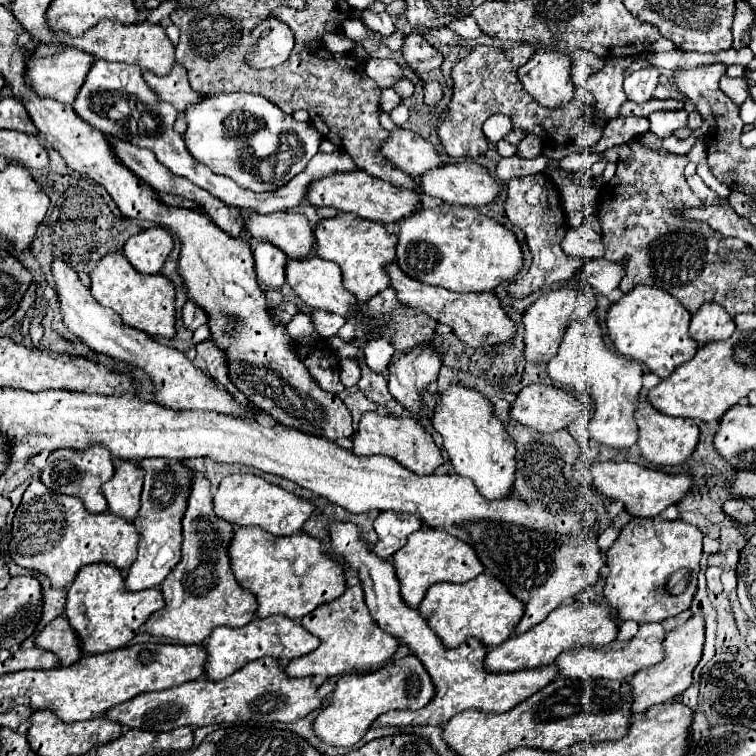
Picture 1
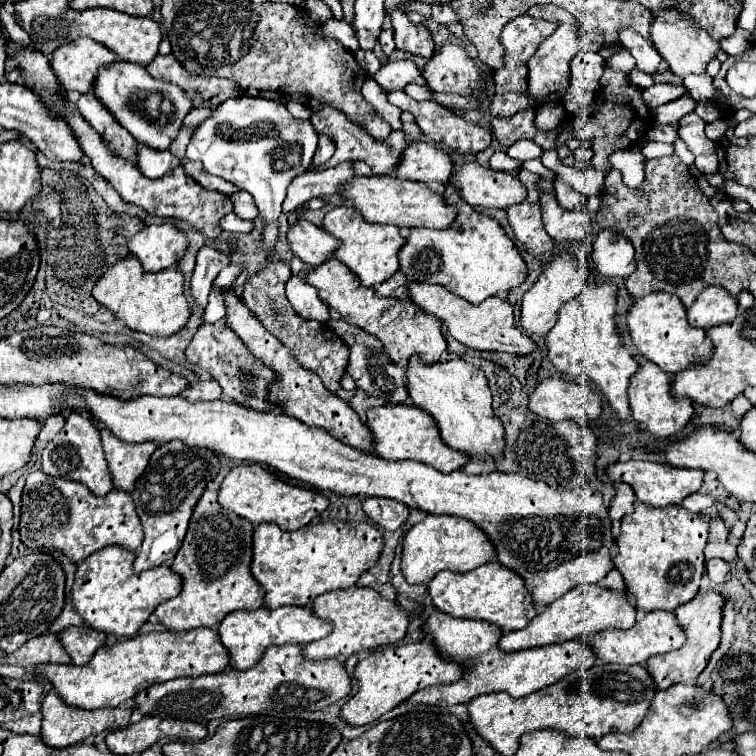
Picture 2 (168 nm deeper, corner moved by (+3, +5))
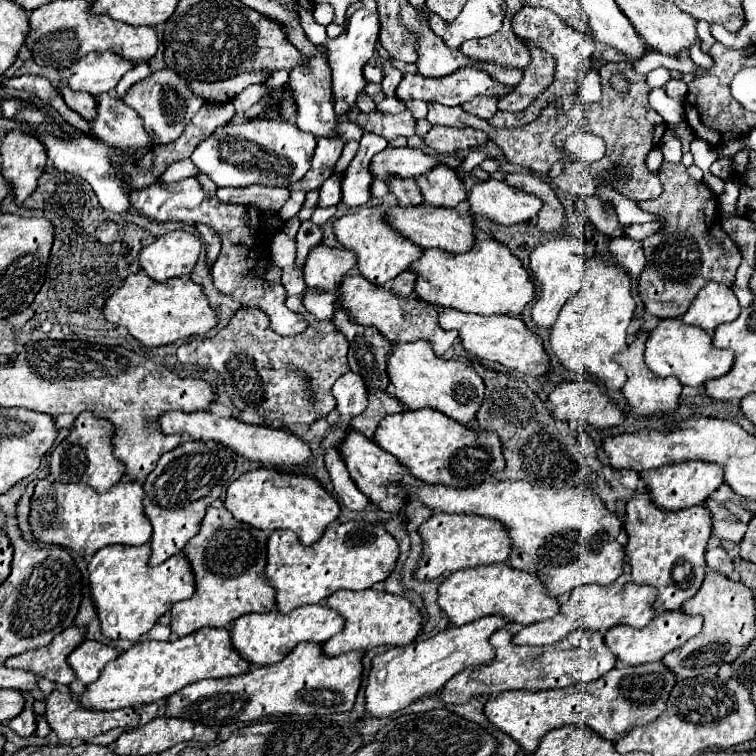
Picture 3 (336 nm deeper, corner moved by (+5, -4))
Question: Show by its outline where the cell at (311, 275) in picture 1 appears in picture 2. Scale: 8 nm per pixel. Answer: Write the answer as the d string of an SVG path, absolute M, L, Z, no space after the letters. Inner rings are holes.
M329 259L323 265L315 267L305 281L313 285L319 291L319 299L325 301L329 307L337 309L341 317L347 323L359 325L367 333L375 335L383 341L385 351L391 361L405 365L411 355L419 355L425 363L437 363L441 361L441 355L447 351L447 341L441 333L441 321L437 317L431 317L421 311L413 301L409 299L395 299L395 297L377 297L375 289L371 287L359 287L359 281L339 259Z

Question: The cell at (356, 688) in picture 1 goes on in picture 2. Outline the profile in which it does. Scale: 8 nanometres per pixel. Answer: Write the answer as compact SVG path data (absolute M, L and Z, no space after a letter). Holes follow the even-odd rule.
M431 639L409 641L407 645L387 645L373 651L369 657L361 659L355 667L355 677L359 679L359 693L351 697L343 709L341 719L351 725L367 725L407 701L413 693L441 683L453 683L461 679L463 669L457 663L449 663L447 659L439 659L439 651L435 651L435 643Z

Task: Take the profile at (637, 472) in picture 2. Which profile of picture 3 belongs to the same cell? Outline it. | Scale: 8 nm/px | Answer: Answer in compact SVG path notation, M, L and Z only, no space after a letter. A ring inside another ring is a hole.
M671 464L653 472L641 472L639 476L645 482L651 502L661 510L683 510L697 506L723 484L723 476L717 464Z

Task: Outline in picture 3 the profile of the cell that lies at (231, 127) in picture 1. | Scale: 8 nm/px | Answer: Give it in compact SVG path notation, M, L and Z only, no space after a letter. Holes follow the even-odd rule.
M253 118L243 124L219 126L207 140L203 140L191 154L193 164L207 174L219 188L245 186L291 186L299 182L311 166L315 136L275 118Z

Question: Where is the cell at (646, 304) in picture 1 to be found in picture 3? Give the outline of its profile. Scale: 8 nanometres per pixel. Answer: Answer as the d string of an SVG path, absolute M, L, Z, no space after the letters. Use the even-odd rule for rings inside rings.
M663 318L653 330L649 330L645 342L645 364L659 378L675 376L685 386L701 386L707 380L729 372L733 364L733 352L713 348L711 336L701 328L689 326L679 318Z

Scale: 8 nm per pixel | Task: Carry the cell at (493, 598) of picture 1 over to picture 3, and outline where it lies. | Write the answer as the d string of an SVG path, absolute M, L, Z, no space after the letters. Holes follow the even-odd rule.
M505 562L489 564L485 568L453 572L439 586L437 604L447 614L449 622L455 626L463 626L477 618L495 616L495 614L503 616L507 622L529 626L529 624L553 618L559 610L557 600L547 596L545 588L543 588L543 584L539 584L537 576L521 572L521 570L513 570Z

